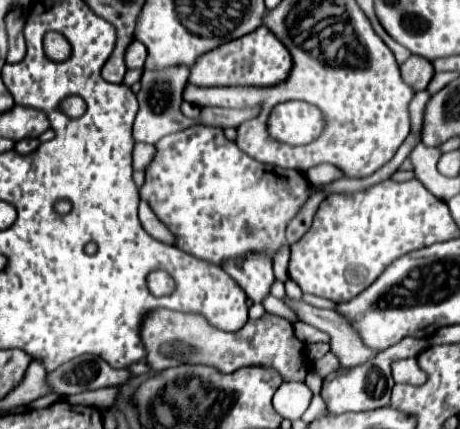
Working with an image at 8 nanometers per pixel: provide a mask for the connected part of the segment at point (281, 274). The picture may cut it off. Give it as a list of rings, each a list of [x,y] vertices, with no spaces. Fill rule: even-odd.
[[[284,249],[284,253],[280,253],[280,257],[276,257],[276,261],[274,261],[274,273],[276,273],[276,277],[280,281],[288,279],[288,273],[286,273],[286,269],[288,269],[288,257],[290,257],[290,249]]]

